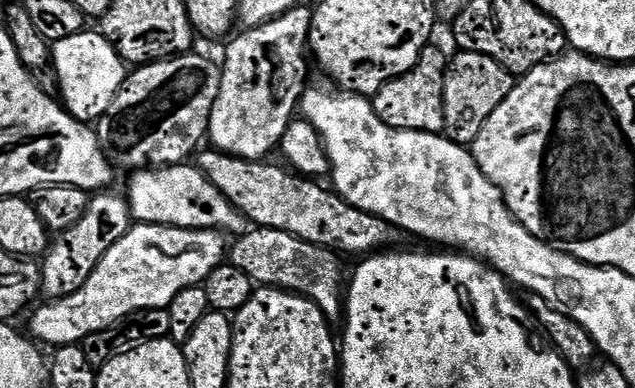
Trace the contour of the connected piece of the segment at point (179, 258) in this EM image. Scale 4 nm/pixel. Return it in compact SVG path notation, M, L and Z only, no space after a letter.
M134 224L127 235L123 235L123 239L111 246L103 259L99 259L95 271L91 271L91 279L87 279L87 283L83 283L83 287L79 287L75 295L67 295L58 301L46 300L45 305L38 304L38 309L32 310L33 322L29 329L38 337L36 340L42 346L75 345L87 339L87 335L95 335L95 331L118 325L123 318L133 313L147 309L168 309L171 299L175 299L179 291L204 283L211 271L223 264L227 257L225 240L226 234L216 229L180 229L170 225Z

